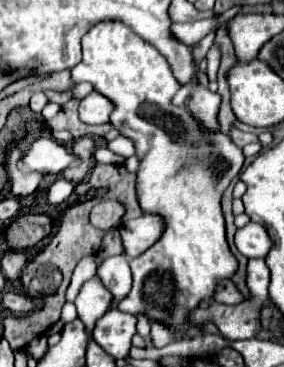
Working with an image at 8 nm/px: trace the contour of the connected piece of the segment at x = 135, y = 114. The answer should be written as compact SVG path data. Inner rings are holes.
M101 21L93 25L81 39L83 59L71 69L71 77L75 83L91 83L95 91L109 97L115 105L115 113L111 113L113 127L125 137L133 139L135 151L139 157L137 171L137 199L139 207L145 213L163 213L167 217L167 233L143 255L131 259L133 271L133 289L119 303L119 309L131 315L147 315L151 321L169 325L175 331L175 341L185 339L189 329L189 315L199 307L201 301L209 301L215 295L215 287L223 279L231 279L239 263L233 257L227 239L225 239L225 221L221 213L221 193L227 189L231 179L241 171L245 155L241 147L237 147L229 137L219 133L219 137L211 137L211 141L199 141L195 137L195 125L191 125L191 117L187 117L187 109L171 105L173 95L179 91L179 83L171 77L171 67L165 57L139 35L135 35L121 21ZM187 153L199 153L199 161L191 165L191 173L183 173L183 157Z

